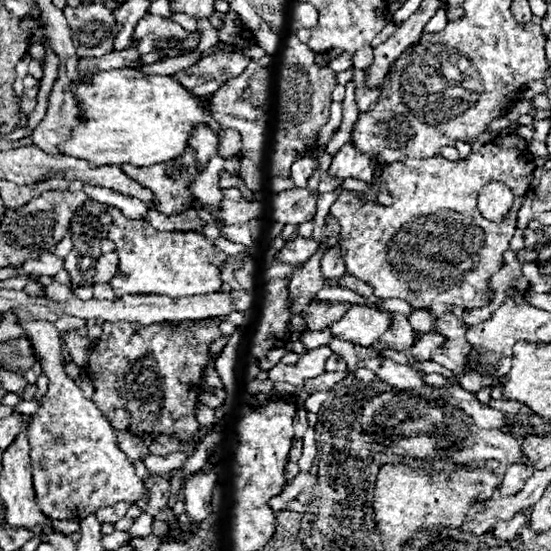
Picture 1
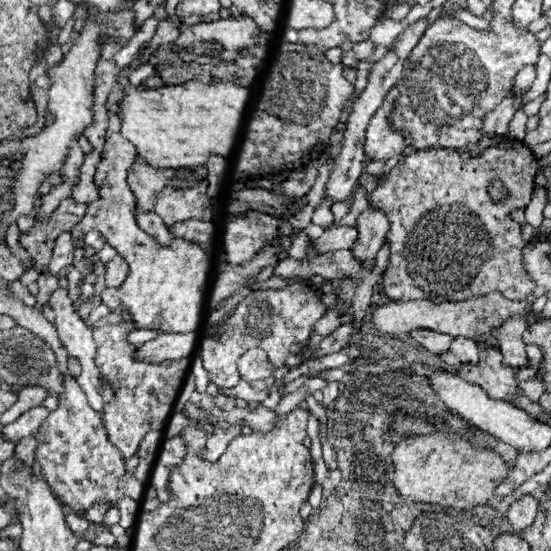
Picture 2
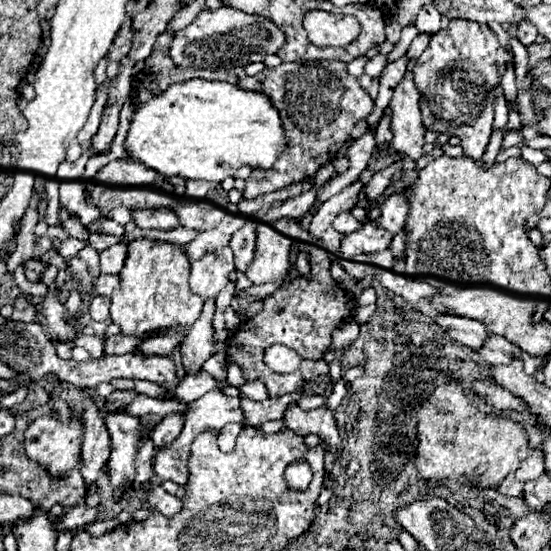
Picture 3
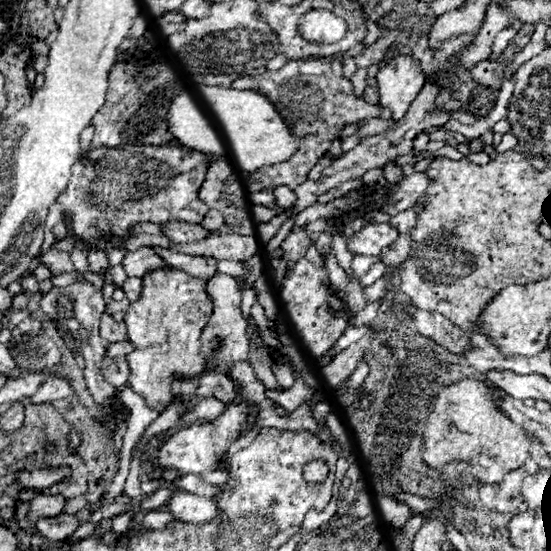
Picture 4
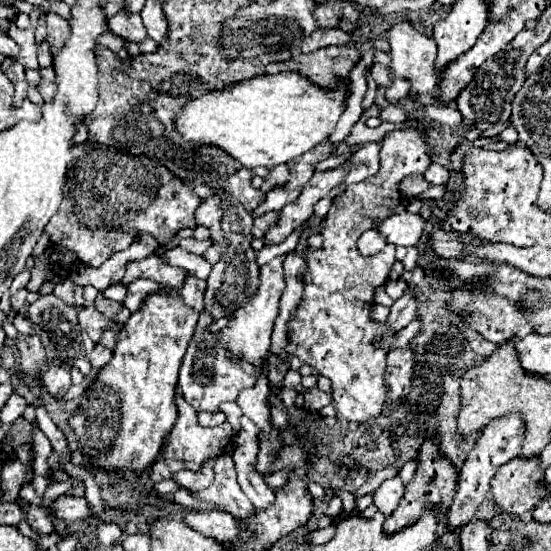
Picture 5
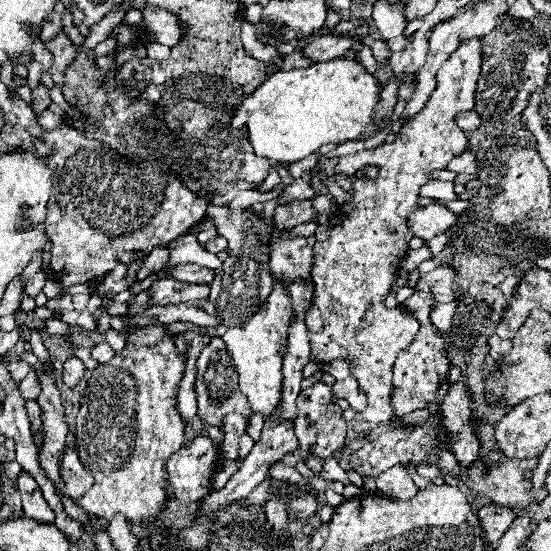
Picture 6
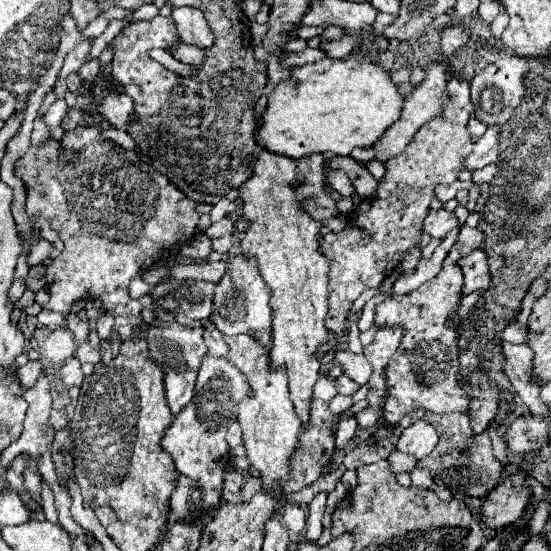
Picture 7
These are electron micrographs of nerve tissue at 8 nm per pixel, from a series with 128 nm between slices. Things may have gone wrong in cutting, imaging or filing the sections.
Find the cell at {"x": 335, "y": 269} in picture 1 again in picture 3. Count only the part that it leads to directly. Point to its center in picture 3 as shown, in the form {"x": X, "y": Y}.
{"x": 393, "y": 212}

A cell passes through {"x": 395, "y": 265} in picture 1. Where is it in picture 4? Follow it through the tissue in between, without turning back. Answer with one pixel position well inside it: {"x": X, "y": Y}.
{"x": 477, "y": 230}

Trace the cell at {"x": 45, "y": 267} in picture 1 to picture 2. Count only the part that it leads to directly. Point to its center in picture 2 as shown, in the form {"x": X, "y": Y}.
{"x": 10, "y": 267}

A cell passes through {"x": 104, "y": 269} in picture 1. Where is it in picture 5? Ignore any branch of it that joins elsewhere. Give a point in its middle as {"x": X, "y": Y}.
{"x": 151, "y": 267}

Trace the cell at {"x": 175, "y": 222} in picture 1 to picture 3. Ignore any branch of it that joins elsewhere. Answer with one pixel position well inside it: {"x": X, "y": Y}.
{"x": 192, "y": 216}

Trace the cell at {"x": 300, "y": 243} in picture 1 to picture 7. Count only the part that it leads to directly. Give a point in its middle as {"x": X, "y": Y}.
{"x": 438, "y": 224}

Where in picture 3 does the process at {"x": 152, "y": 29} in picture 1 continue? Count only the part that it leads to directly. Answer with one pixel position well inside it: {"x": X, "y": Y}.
{"x": 217, "y": 38}

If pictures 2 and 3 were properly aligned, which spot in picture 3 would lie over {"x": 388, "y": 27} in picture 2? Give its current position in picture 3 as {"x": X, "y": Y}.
{"x": 401, "y": 38}

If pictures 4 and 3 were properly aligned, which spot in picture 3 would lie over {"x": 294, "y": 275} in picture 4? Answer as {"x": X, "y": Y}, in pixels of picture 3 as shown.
{"x": 311, "y": 260}

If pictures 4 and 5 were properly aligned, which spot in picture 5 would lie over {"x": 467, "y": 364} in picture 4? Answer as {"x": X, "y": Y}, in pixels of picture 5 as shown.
{"x": 479, "y": 358}

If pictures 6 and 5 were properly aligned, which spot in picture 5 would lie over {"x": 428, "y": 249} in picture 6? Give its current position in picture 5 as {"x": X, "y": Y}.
{"x": 421, "y": 252}

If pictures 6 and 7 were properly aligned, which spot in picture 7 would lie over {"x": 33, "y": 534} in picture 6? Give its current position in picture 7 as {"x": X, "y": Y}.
{"x": 26, "y": 537}

